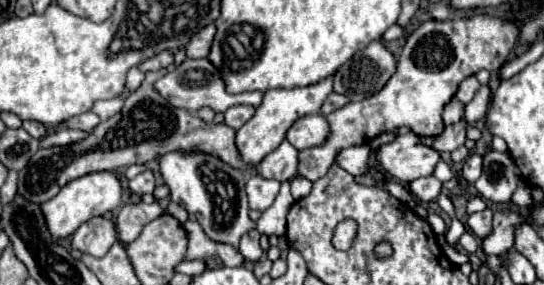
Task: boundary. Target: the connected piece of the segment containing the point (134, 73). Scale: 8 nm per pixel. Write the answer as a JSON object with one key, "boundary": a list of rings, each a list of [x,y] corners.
{"boundary":[[[132,67],[127,73],[126,87],[134,92],[141,86],[144,78],[145,74],[138,67]]]}

